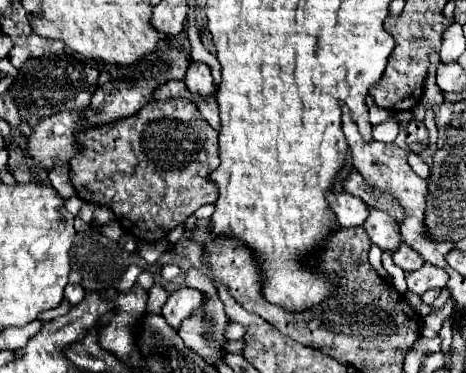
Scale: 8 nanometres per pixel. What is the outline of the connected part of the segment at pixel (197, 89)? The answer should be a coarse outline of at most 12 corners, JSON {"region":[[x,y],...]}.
{"region":[[190,64],[184,84],[202,98],[216,94],[211,69]]}

